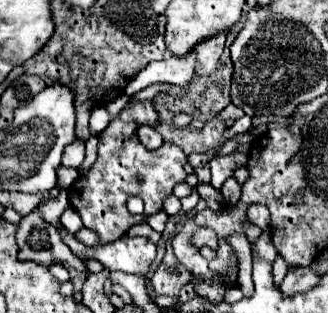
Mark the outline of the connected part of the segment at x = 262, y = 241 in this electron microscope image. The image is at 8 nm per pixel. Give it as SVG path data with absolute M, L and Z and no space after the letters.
M263 231L260 238L251 245L252 256L258 256L263 260L269 261L271 264L274 262L277 257L277 249L271 240L271 232Z

